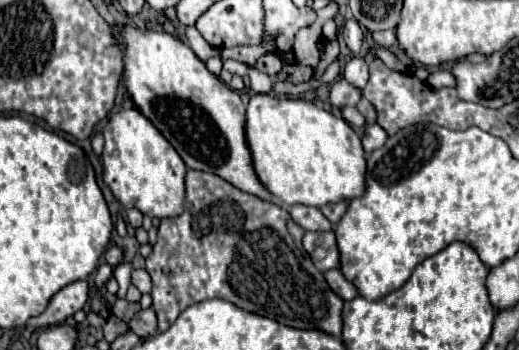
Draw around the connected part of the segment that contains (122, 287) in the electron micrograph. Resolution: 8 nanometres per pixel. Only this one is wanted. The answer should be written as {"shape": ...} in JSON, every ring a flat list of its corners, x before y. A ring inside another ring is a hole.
{"shape":[[122,262,114,268,113,276,117,280,119,290,116,294,117,298,125,298,127,289,131,283,130,277,133,271,131,263]]}

